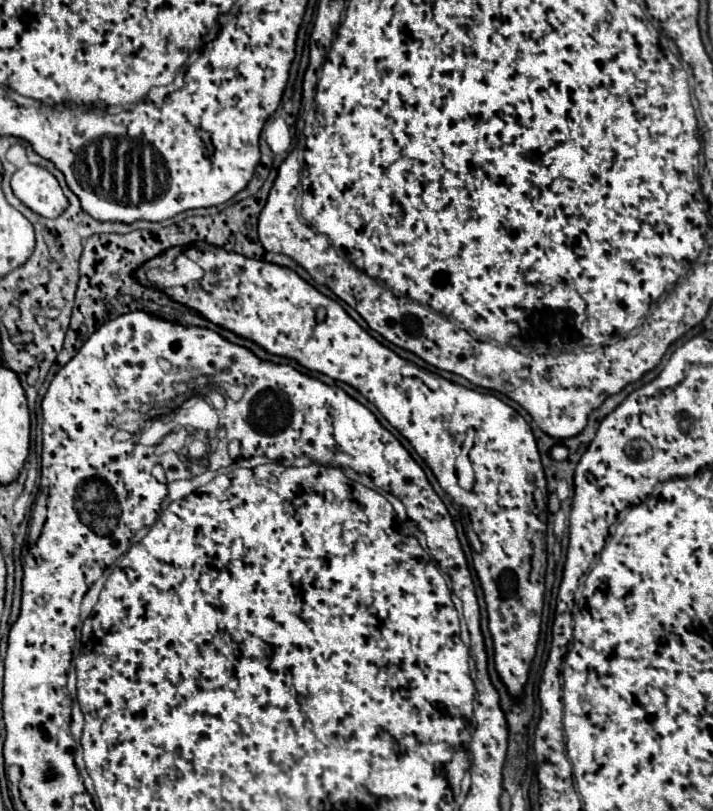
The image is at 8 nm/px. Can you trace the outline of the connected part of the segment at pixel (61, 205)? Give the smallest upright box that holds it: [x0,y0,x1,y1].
[11,163,67,217]

